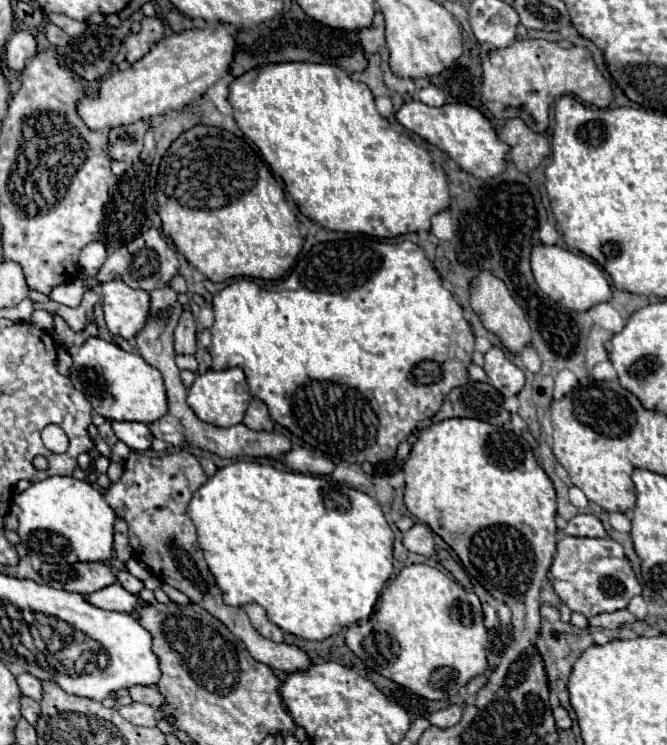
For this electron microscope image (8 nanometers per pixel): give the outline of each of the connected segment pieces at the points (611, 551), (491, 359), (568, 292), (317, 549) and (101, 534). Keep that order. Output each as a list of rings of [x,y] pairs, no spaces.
[[[563,537],[557,543],[557,553],[551,565],[553,589],[559,599],[571,609],[585,617],[597,613],[611,613],[625,609],[633,595],[641,593],[641,585],[623,553],[623,547],[609,539],[589,539],[589,537]]]
[[[491,347],[485,353],[485,365],[483,365],[489,383],[503,395],[503,397],[513,397],[519,393],[525,385],[525,375],[523,371],[509,361],[509,357],[503,353],[503,349]]]
[[[537,243],[531,251],[531,269],[539,289],[571,311],[587,311],[589,307],[611,299],[611,287],[603,271],[583,254],[571,253],[559,245]]]
[[[237,461],[223,469],[219,469],[213,479],[209,479],[191,499],[189,517],[197,529],[199,547],[203,549],[205,561],[215,575],[215,581],[223,593],[223,601],[233,607],[245,607],[249,603],[257,603],[267,611],[269,621],[285,629],[287,633],[293,633],[301,639],[309,641],[325,641],[327,637],[339,633],[343,627],[357,623],[361,619],[367,619],[373,613],[373,607],[377,603],[377,597],[385,585],[385,581],[393,573],[393,531],[389,523],[385,521],[385,515],[379,507],[379,503],[369,497],[363,491],[351,489],[347,485],[341,485],[329,477],[313,477],[303,473],[291,473],[291,471],[279,471],[273,465],[261,465],[253,461]]]
[[[47,477],[39,483],[33,483],[29,489],[19,493],[13,499],[11,511],[17,513],[21,545],[27,547],[31,557],[37,557],[43,563],[89,563],[89,561],[107,561],[113,555],[113,523],[115,511],[105,501],[105,495],[89,485],[89,481],[79,481],[73,477]]]

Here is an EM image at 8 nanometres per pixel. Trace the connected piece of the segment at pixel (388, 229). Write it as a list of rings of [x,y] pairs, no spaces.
[[[277,63],[247,71],[229,85],[229,103],[239,129],[261,149],[271,171],[283,179],[299,211],[331,231],[365,233],[379,239],[429,231],[431,217],[451,205],[447,175],[433,167],[429,151],[393,129],[377,113],[367,85],[353,81],[337,65]]]

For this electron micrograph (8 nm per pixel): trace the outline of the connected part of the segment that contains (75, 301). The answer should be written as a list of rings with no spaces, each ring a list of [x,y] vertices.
[[[77,277],[77,279],[73,279],[71,283],[63,283],[63,285],[55,287],[55,289],[51,291],[49,299],[57,301],[57,303],[63,303],[63,305],[67,305],[67,307],[77,307],[77,305],[81,303],[81,297],[83,297],[85,291],[87,291],[85,283]]]

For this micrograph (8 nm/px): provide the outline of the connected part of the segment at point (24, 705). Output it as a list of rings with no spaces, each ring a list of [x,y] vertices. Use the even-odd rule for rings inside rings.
[[[21,697],[21,715],[31,723],[31,725],[35,725],[37,723],[37,719],[39,719],[39,703],[35,701],[35,699],[31,699],[31,697]]]

